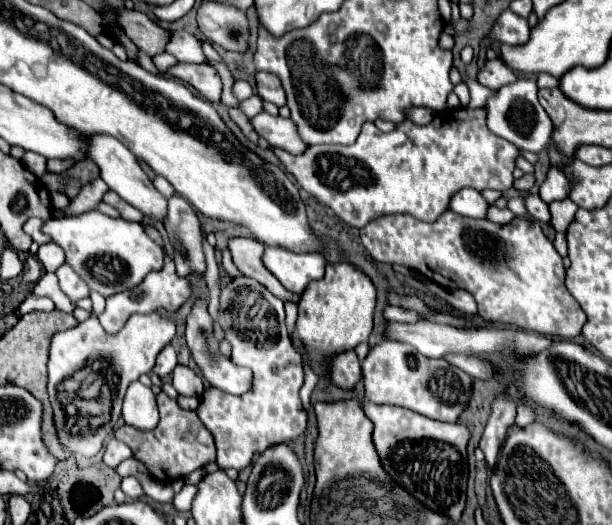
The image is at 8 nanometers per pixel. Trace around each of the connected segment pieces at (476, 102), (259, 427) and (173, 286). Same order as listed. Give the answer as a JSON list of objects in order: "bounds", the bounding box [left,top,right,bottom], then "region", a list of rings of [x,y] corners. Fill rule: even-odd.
[{"bounds":[466,80,494,108],"region":[[[468,80],[466,84],[470,88],[470,104],[468,104],[468,108],[482,108],[484,100],[488,96],[492,96],[492,92],[494,92],[494,90],[488,90],[488,88],[480,86],[476,80]]]},{"bounds":[196,276,306,470],"region":[[[236,276],[220,288],[218,324],[224,330],[224,338],[232,346],[230,360],[236,366],[246,366],[252,370],[252,388],[242,396],[232,396],[224,390],[208,386],[200,396],[196,414],[214,436],[218,466],[242,470],[256,454],[262,454],[274,444],[290,442],[304,432],[306,410],[300,400],[304,366],[284,324],[284,302],[252,278]]]},{"bounds":[98,248,194,334],"region":[[[164,248],[164,266],[160,270],[148,274],[142,280],[142,284],[138,284],[136,288],[124,290],[124,292],[120,292],[116,296],[106,298],[106,310],[98,316],[98,320],[100,320],[102,328],[106,330],[106,334],[118,334],[132,314],[150,314],[150,312],[160,312],[160,310],[172,314],[192,296],[192,292],[194,290],[192,290],[190,278],[182,278],[182,276],[176,274],[174,260],[170,258],[170,254]]]}]

